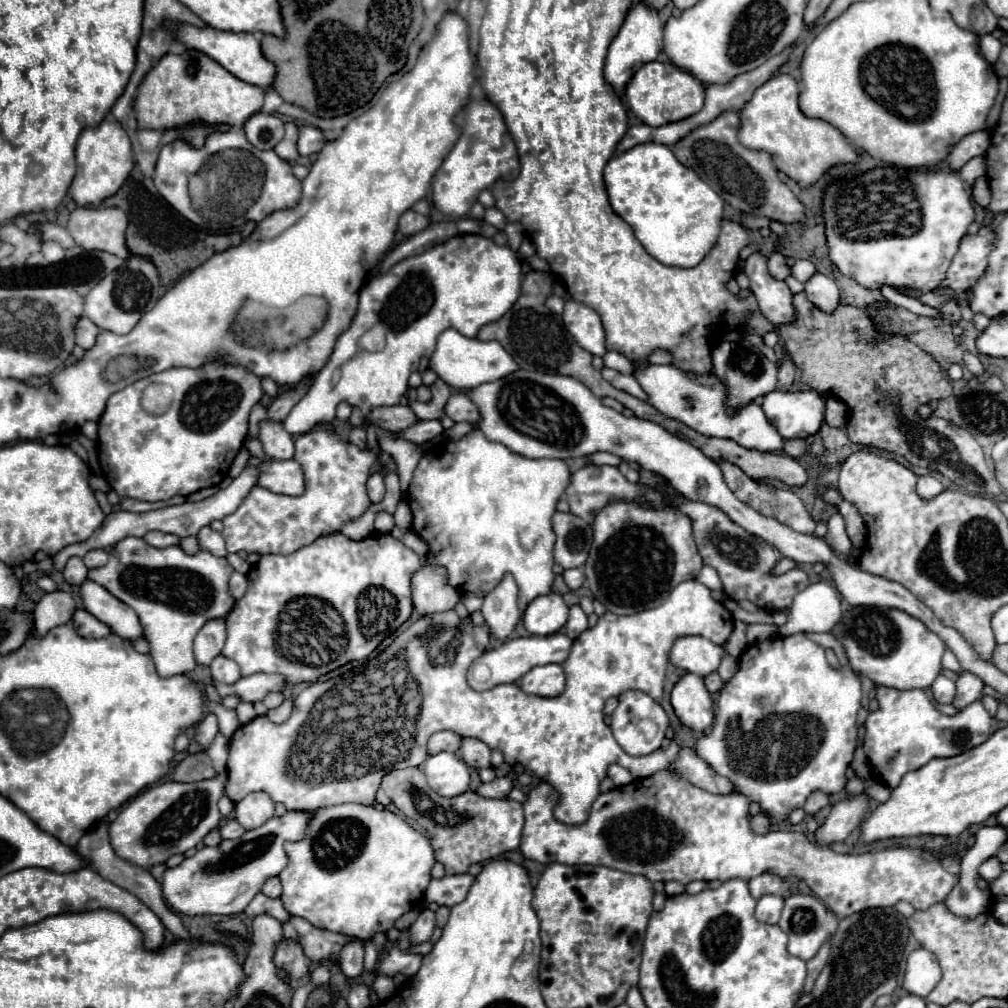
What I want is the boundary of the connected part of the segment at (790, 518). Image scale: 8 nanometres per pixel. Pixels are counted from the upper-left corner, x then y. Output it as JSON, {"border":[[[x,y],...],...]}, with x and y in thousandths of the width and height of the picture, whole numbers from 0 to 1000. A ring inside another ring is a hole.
{"border":[[[711,459],[717,467],[717,473],[719,473],[719,479],[721,483],[729,489],[729,493],[741,501],[745,501],[749,507],[753,507],[755,511],[759,513],[767,513],[779,521],[783,521],[785,525],[793,527],[793,529],[801,529],[801,531],[807,531],[809,527],[809,517],[805,515],[805,511],[801,509],[799,501],[795,499],[795,495],[787,489],[787,487],[779,487],[779,485],[771,485],[771,483],[765,483],[765,481],[759,481],[759,479],[751,479],[747,477],[745,473],[741,473],[733,463],[725,461],[725,459]]]}

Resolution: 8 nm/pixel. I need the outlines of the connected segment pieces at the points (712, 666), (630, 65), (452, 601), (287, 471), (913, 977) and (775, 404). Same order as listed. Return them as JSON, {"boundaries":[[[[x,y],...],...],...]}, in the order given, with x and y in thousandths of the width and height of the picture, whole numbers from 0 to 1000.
{"boundaries":[[[[674,632],[666,644],[666,658],[674,664],[699,672],[705,666],[711,666],[717,650],[717,640],[705,638],[699,632]]],[[[634,1],[630,7],[626,7],[626,11],[624,11],[620,23],[616,25],[612,37],[604,45],[604,53],[600,59],[600,78],[610,88],[618,88],[622,84],[622,80],[626,78],[626,74],[640,61],[650,61],[650,57],[656,51],[656,47],[654,47],[656,41],[658,41],[658,23],[654,21],[652,11],[646,5],[642,5],[640,1]]],[[[422,559],[408,572],[408,588],[416,610],[445,606],[457,594],[455,586],[443,578],[443,566],[428,559]]],[[[247,453],[245,461],[257,463],[255,481],[281,491],[299,491],[303,487],[301,467],[293,455],[285,457],[273,457],[273,455],[259,455],[259,453]]],[[[916,939],[904,943],[904,947],[900,949],[896,981],[906,987],[920,989],[932,975],[932,971],[934,971],[934,959],[932,953],[928,951],[928,945]]],[[[765,388],[757,396],[761,418],[777,436],[799,436],[814,426],[818,396],[809,388]]]]}

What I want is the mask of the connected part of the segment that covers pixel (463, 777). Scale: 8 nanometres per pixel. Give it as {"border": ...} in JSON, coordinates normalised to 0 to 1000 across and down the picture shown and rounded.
{"border":[[[451,747],[424,751],[422,771],[426,781],[439,791],[451,791],[465,783],[465,761]]]}

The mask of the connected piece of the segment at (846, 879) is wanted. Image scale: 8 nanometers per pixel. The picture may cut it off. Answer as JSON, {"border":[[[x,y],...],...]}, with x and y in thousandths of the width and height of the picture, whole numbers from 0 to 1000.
{"border":[[[658,763],[646,771],[632,773],[624,779],[612,781],[608,785],[596,787],[586,803],[586,809],[580,818],[564,820],[555,816],[549,811],[551,801],[551,783],[545,777],[535,777],[523,787],[521,793],[521,822],[517,828],[515,844],[533,856],[561,856],[561,858],[600,858],[618,866],[638,868],[644,874],[674,874],[678,878],[686,874],[723,874],[723,872],[747,872],[755,866],[767,866],[773,870],[795,870],[807,882],[807,886],[818,894],[818,898],[830,908],[840,910],[864,900],[886,900],[892,894],[904,896],[908,902],[916,904],[939,890],[939,886],[949,878],[951,870],[943,868],[934,860],[936,848],[949,848],[955,844],[953,836],[936,840],[926,854],[916,852],[918,840],[888,840],[870,846],[856,848],[834,848],[822,840],[813,840],[803,834],[799,826],[787,824],[765,824],[761,828],[749,828],[743,820],[744,795],[735,787],[725,789],[707,789],[680,775],[674,767]]]}

